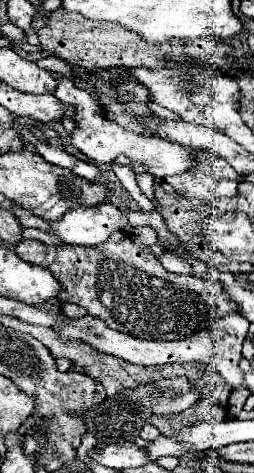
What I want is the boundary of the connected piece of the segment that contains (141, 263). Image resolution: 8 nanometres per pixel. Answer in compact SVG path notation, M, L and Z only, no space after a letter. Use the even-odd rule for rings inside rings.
M116 231L108 237L108 241L96 247L82 247L82 245L46 245L36 239L26 239L16 245L16 255L24 261L40 265L58 279L62 291L58 299L62 303L76 303L84 307L90 315L96 315L108 323L108 327L116 331L124 331L126 335L140 337L140 339L184 339L200 329L208 329L214 325L214 319L222 319L228 313L238 311L238 303L230 299L220 283L212 283L206 279L198 279L194 275L174 275L166 273L156 255L150 247L144 247L126 235L124 231Z

